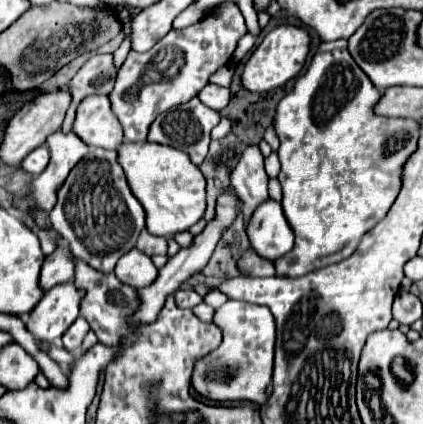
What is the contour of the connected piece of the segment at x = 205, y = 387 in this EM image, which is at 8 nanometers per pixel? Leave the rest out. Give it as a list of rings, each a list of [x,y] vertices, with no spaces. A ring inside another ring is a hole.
[[[228,300],[216,310],[214,322],[222,328],[224,340],[208,356],[196,360],[192,372],[192,388],[214,402],[254,402],[264,406],[268,402],[266,388],[272,382],[274,368],[274,316],[268,308],[240,300]]]

